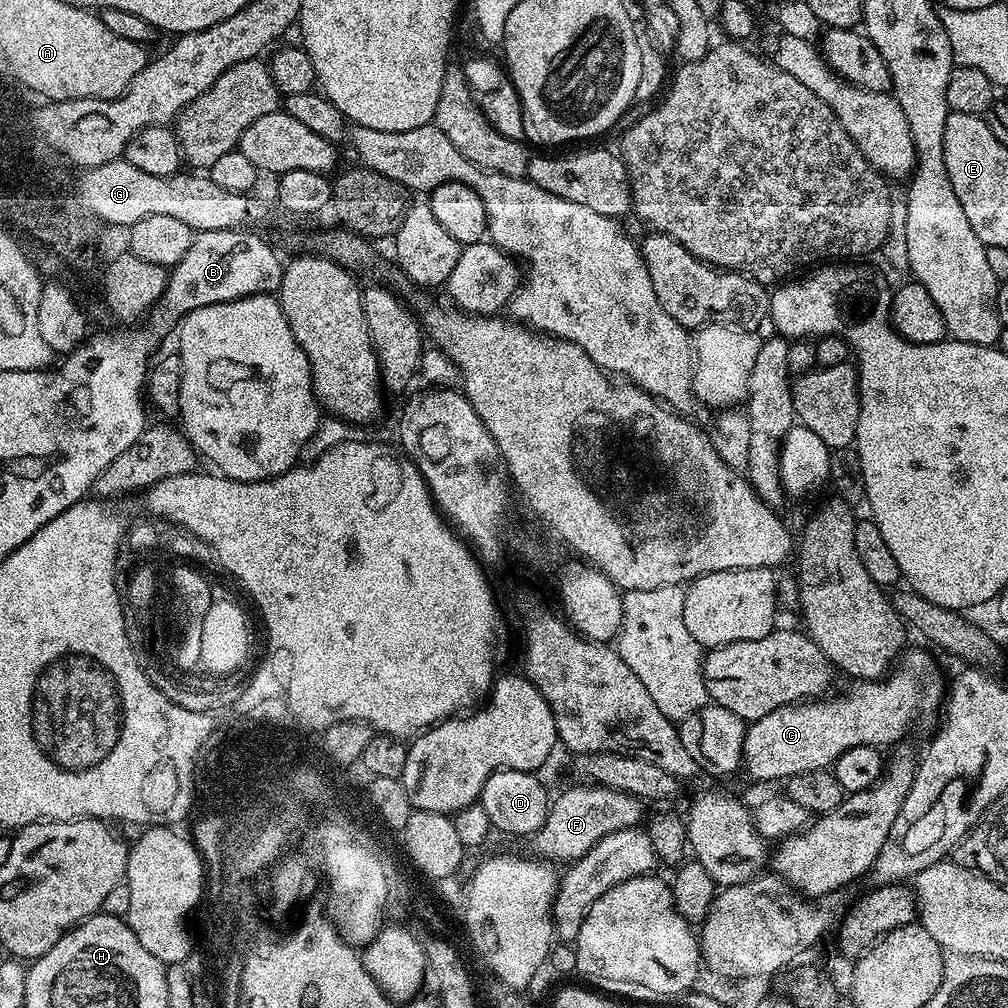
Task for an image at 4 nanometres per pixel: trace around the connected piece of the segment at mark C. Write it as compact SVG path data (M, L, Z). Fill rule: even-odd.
M916 648L905 651L898 663L881 680L861 680L851 685L849 692L841 696L829 695L827 698L813 698L807 702L787 704L766 718L751 721L744 730L743 771L748 771L756 780L787 781L789 776L797 776L819 768L831 769L846 750L854 746L870 744L873 746L895 746L905 739L915 720L924 720L936 711L941 711L946 696L946 684L940 681L940 668L928 652Z

